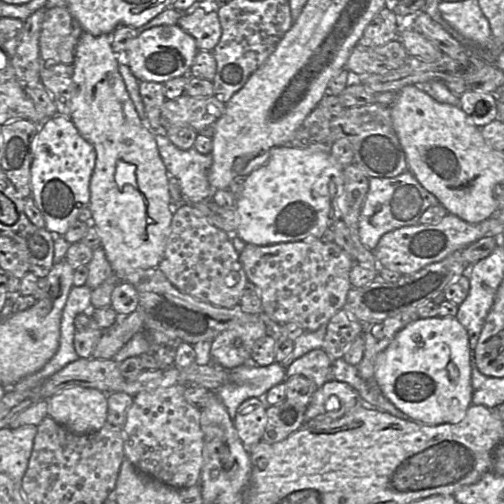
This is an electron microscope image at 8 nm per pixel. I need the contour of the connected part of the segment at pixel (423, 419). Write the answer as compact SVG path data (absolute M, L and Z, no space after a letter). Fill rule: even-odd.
M456 317L418 318L378 355L375 380L384 396L410 419L428 425L457 423L472 404L469 336Z

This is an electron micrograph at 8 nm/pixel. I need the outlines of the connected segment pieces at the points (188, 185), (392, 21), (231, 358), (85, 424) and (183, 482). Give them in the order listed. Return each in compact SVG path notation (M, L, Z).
M164 132L153 133L159 154L170 176L174 176L179 180L183 196L189 203L196 203L205 198L212 198L216 190L209 183L208 175L212 165L212 156L210 154L203 155L194 148L182 150L176 147Z
M381 9L366 27L358 45L365 47L383 46L398 39L397 17L389 9Z
M263 322L240 324L220 333L210 345L214 363L229 370L251 359L254 343L267 334Z
M65 388L48 399L48 416L76 434L99 430L107 422L107 410L107 394L96 388Z
M173 385L137 393L121 428L125 458L141 473L174 488L198 484L204 461L201 410L186 401L186 387Z

